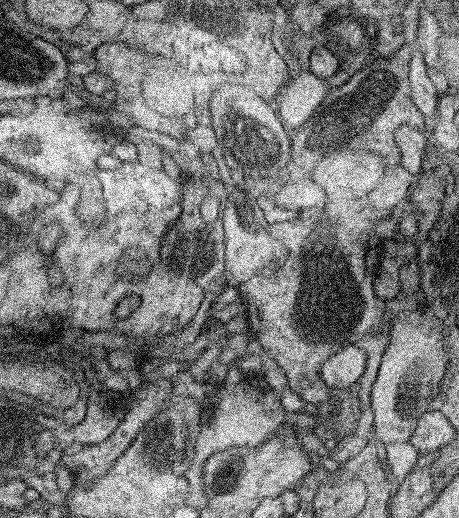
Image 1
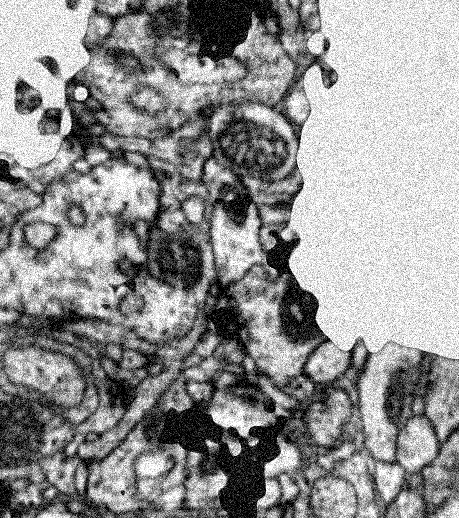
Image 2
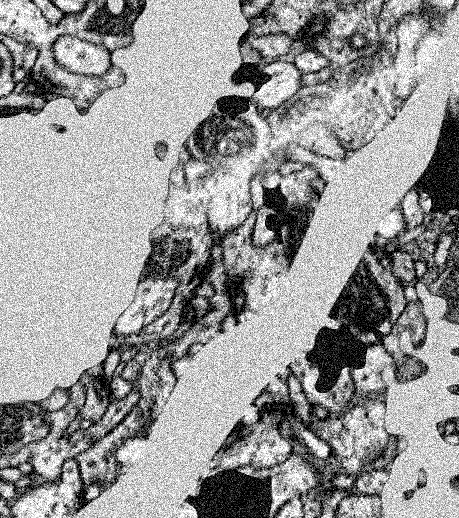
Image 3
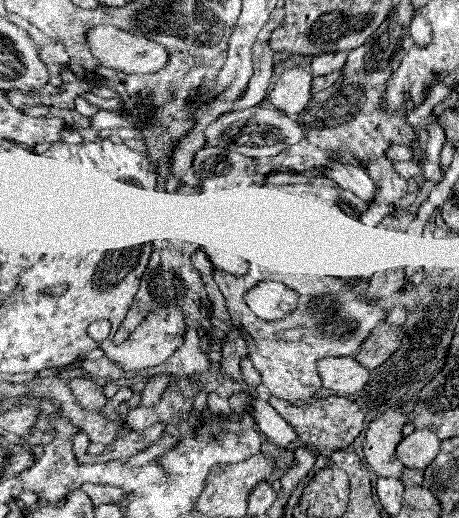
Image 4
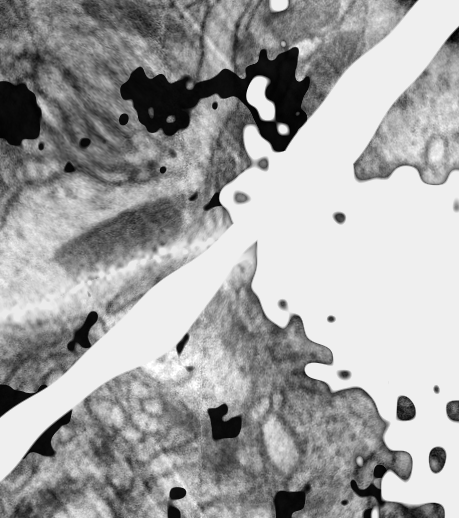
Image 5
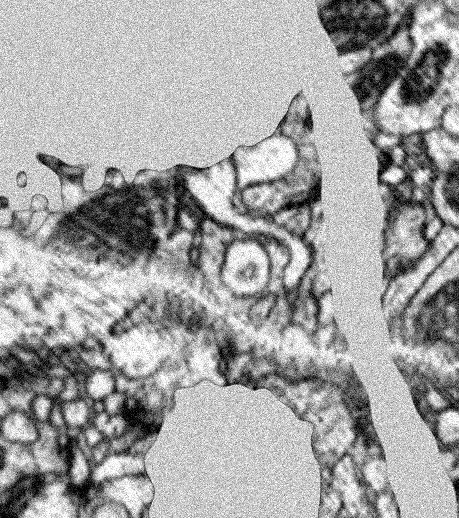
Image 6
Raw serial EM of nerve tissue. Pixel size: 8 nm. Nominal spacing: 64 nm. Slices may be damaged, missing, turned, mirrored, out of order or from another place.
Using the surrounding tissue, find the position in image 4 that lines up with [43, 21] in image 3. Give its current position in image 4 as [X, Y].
[79, 12]

